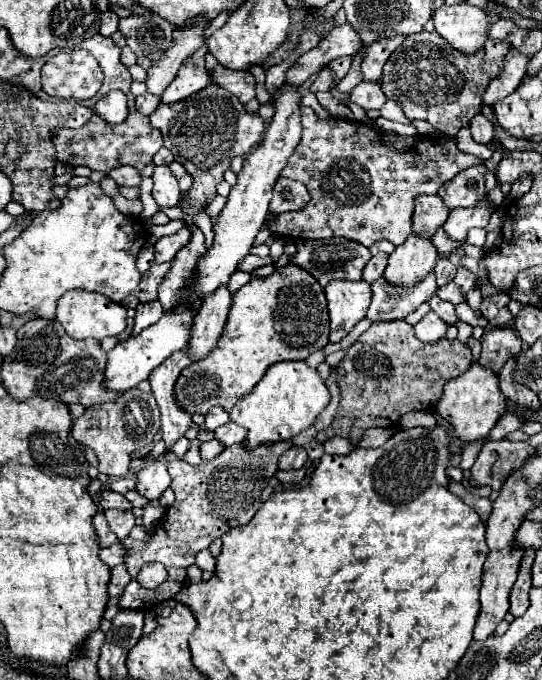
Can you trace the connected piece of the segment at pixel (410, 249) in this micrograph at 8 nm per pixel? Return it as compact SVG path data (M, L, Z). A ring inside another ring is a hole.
M411 235L403 245L397 245L389 255L383 279L401 289L413 289L419 285L433 269L437 251L431 241Z

